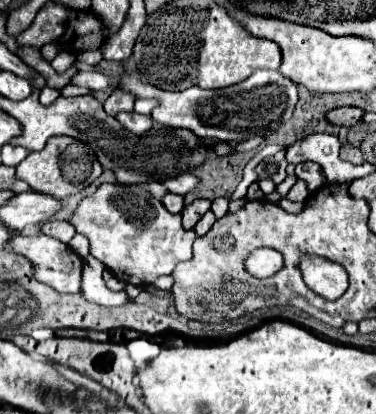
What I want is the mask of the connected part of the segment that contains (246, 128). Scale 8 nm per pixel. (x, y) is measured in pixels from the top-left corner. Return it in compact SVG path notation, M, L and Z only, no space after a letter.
M256 70L250 78L218 90L192 86L182 92L164 92L152 84L144 84L138 74L122 74L118 84L136 94L136 98L158 98L160 106L154 108L152 120L164 124L166 128L186 128L204 140L220 142L240 142L254 136L270 136L292 118L298 100L296 84L278 70Z

